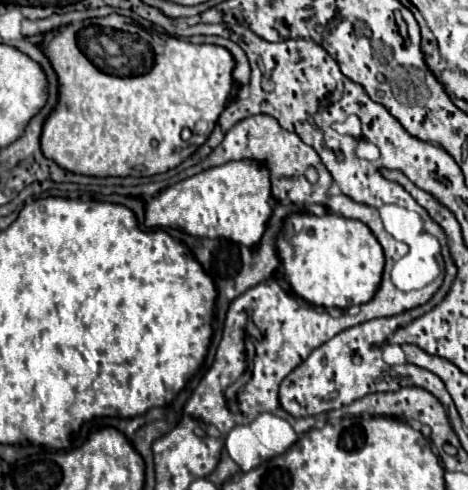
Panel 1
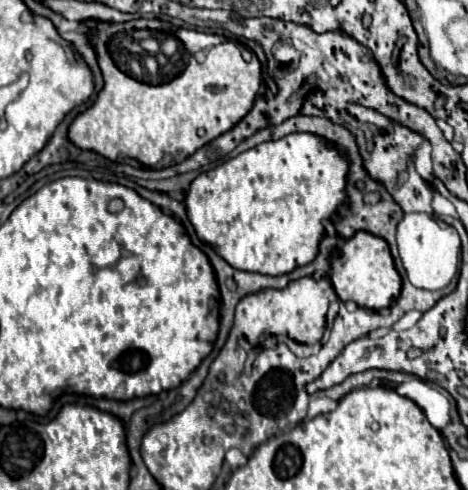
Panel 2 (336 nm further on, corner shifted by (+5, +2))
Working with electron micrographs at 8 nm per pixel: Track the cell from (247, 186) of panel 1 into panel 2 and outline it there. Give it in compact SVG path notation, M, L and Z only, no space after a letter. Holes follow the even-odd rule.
M297 132L279 140L263 142L235 158L225 160L217 168L199 174L191 182L185 206L197 236L203 242L217 246L215 252L233 268L281 276L315 260L321 236L325 234L323 222L329 220L347 200L347 178L349 160L331 140L311 132Z

